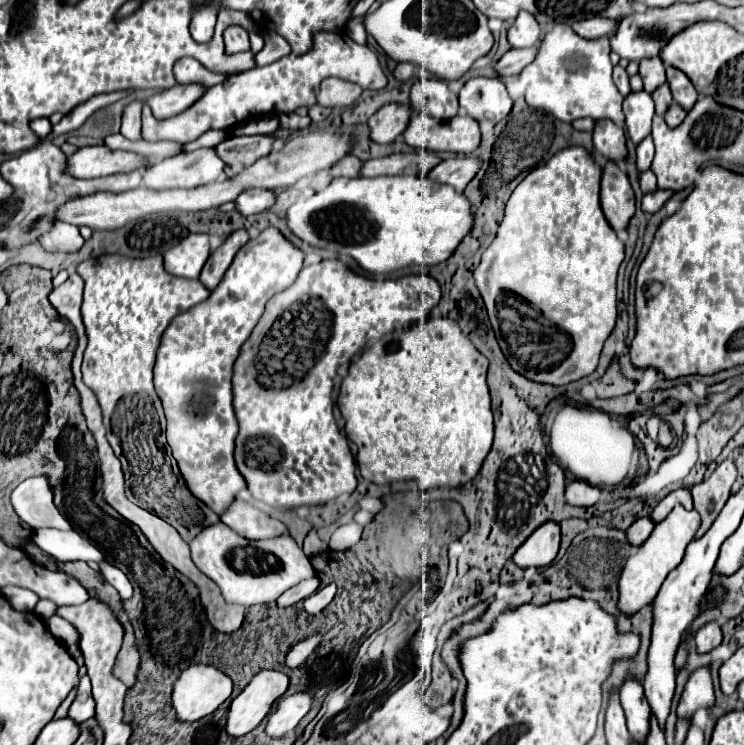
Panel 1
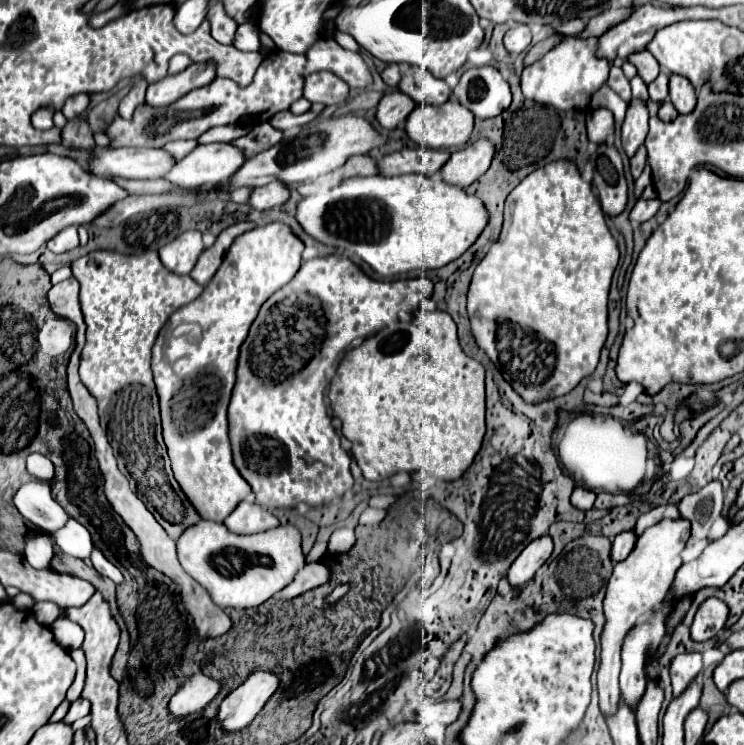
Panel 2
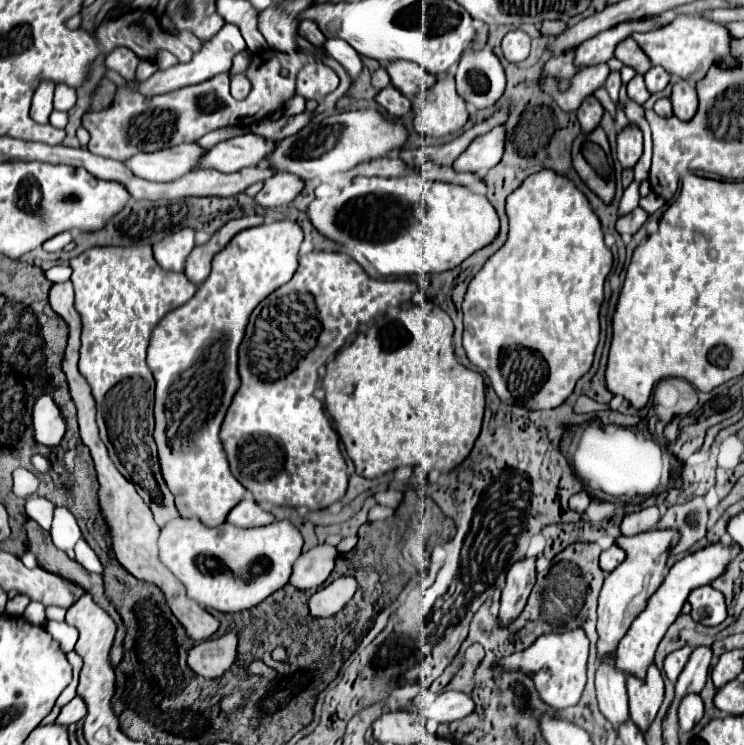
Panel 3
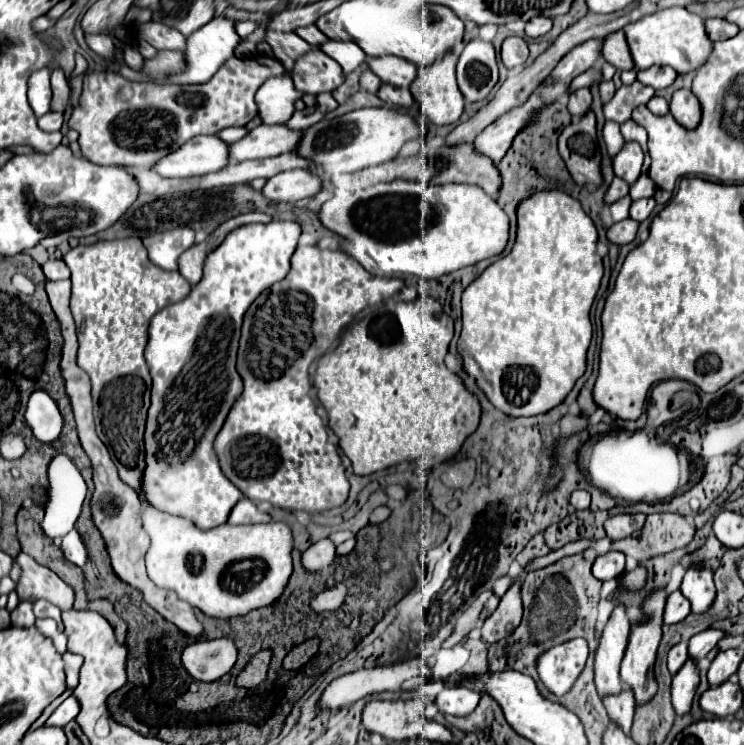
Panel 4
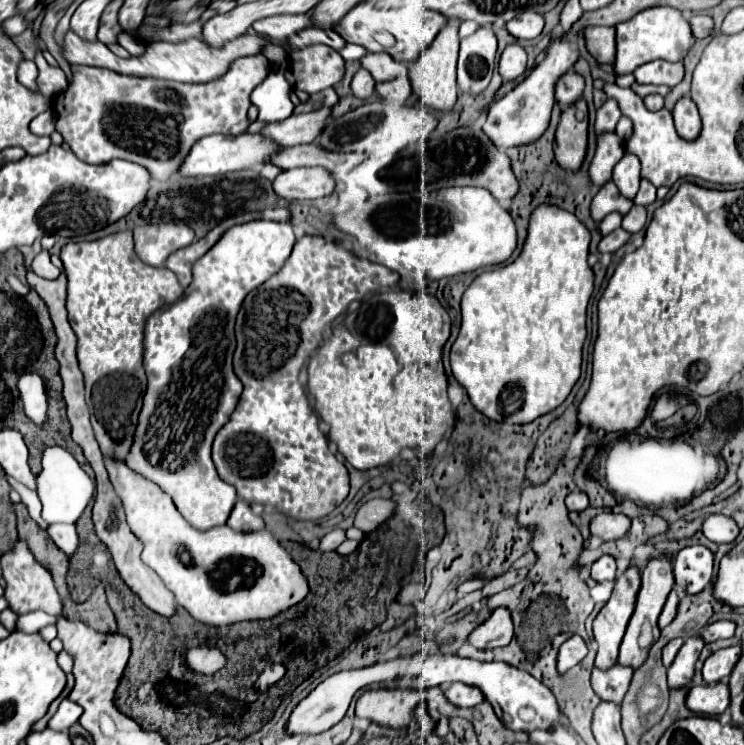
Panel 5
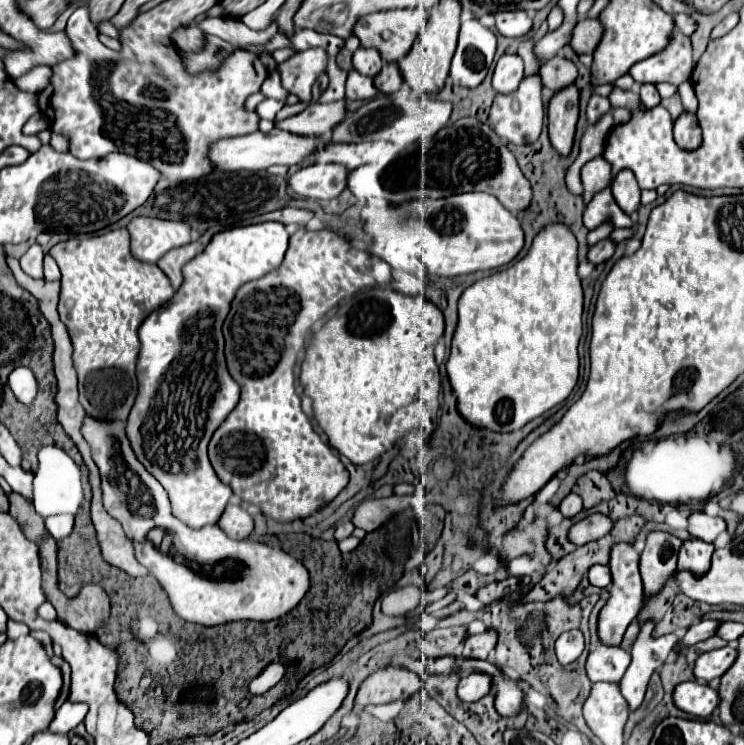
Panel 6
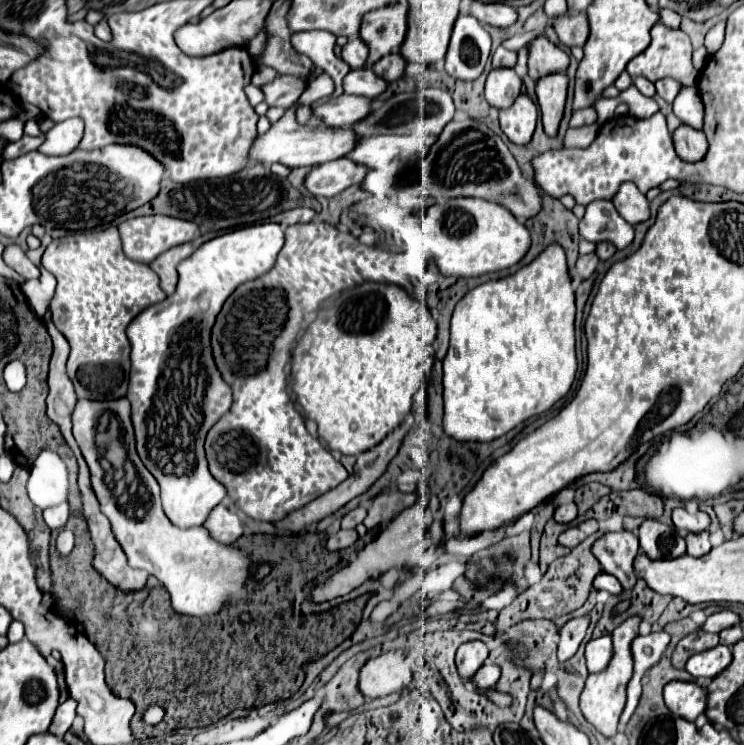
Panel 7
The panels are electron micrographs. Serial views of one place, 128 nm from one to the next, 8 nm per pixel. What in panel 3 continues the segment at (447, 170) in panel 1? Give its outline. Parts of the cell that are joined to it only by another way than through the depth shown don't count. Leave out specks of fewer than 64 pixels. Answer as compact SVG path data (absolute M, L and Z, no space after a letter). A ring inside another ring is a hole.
M496 126L490 132L472 140L472 144L454 160L452 168L456 172L486 174L498 164L504 152L504 126Z

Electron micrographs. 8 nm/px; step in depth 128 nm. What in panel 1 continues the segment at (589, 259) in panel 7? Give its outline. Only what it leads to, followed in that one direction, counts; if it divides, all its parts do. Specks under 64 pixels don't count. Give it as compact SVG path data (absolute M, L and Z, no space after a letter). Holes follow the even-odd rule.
M656 190L656 192L646 194L644 200L642 200L642 210L648 212L648 214L658 212L658 210L664 206L664 202L666 202L672 194L674 194L672 190Z

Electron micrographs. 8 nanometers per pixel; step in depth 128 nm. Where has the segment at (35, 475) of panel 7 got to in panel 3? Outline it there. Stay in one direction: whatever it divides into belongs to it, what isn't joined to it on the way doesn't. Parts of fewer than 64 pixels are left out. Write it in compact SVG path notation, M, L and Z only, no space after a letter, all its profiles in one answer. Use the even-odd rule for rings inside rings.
M66 506L56 508L52 528L50 528L50 536L56 544L56 548L74 556L74 546L78 540L82 540L82 530Z

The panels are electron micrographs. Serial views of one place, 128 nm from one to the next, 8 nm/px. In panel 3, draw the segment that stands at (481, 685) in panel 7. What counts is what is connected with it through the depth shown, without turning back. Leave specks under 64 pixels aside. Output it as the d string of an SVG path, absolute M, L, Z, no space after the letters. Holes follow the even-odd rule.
M448 690L436 696L436 700L432 704L426 706L424 714L428 718L434 718L436 722L454 722L460 720L464 716L468 716L474 710L472 698L464 692L456 692L456 690Z

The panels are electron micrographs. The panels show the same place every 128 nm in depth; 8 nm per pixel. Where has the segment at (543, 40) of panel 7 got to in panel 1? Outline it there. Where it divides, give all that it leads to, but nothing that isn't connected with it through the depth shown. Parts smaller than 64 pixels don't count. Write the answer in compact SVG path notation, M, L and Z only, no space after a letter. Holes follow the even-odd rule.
M598 120L594 128L594 150L602 152L606 160L624 162L628 156L624 130L610 120Z

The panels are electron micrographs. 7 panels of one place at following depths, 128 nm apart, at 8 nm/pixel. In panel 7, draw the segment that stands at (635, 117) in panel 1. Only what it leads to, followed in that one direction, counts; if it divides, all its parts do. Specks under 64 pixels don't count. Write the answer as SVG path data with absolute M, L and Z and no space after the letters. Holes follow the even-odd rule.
M630 182L620 184L620 190L612 198L612 204L616 206L618 214L630 224L638 224L638 222L644 222L644 220L650 218L648 200L636 188L636 184L630 184Z

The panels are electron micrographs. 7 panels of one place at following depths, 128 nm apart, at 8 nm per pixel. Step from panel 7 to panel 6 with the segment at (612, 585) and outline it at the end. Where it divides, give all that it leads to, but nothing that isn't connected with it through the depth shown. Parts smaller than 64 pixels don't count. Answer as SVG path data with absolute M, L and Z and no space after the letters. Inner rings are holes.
M596 564L590 568L590 584L598 586L598 588L606 588L610 586L610 568Z

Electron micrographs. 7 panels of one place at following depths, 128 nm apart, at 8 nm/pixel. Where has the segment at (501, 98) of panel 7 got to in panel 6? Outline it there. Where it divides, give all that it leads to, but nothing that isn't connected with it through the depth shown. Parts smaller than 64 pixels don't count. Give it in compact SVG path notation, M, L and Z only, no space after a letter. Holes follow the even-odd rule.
M504 54L496 64L492 86L496 92L508 94L518 88L522 76L524 76L524 62L520 54Z

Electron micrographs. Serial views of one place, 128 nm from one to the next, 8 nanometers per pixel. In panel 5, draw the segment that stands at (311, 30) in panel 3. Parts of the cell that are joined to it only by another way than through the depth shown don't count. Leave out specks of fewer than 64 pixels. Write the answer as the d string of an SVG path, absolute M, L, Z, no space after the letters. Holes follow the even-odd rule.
M306 28L304 32L296 32L296 36L288 38L288 42L294 46L294 48L304 48L308 44L326 44L334 50L340 50L346 42L334 32L334 30L328 30L328 28Z

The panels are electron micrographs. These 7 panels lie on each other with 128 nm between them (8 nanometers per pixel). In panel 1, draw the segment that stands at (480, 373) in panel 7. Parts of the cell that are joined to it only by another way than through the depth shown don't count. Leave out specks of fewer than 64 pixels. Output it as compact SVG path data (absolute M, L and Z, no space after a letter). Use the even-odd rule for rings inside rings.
M568 146L556 152L556 156L552 156L544 166L534 168L512 192L506 204L504 220L498 228L498 236L484 252L484 262L480 262L480 266L474 270L476 284L484 296L494 332L498 334L500 346L508 356L508 362L516 372L526 374L536 382L562 386L592 374L596 370L602 344L610 336L616 322L616 280L618 268L624 260L624 244L618 240L616 232L602 214L600 178L602 166L584 146ZM502 292L518 294L534 308L544 312L544 316L548 316L542 324L538 320L534 320L536 324L532 326L516 324L518 346L512 346L500 330L496 302Z

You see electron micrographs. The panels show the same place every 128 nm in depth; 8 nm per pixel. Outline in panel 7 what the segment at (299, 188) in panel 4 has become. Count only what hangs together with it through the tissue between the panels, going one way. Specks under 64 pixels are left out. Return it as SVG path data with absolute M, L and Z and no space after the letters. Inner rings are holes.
M338 158L312 168L304 178L304 188L312 196L332 198L352 184L360 184L368 168L354 164L348 158Z

